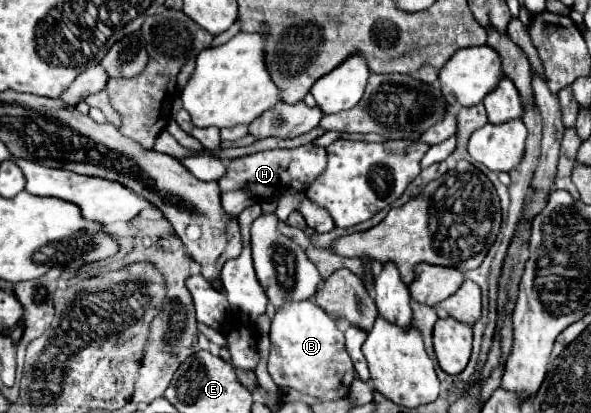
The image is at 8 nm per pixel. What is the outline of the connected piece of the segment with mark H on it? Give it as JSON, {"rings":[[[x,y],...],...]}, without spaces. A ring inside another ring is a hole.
{"rings":[[[311,141],[295,149],[269,149],[247,157],[231,159],[227,163],[227,173],[217,181],[217,185],[221,193],[247,191],[257,199],[271,199],[281,189],[287,189],[293,181],[299,181],[301,185],[309,187],[319,177],[319,173],[323,173],[323,167],[327,167],[327,151],[325,147],[317,147],[315,141]]]}

